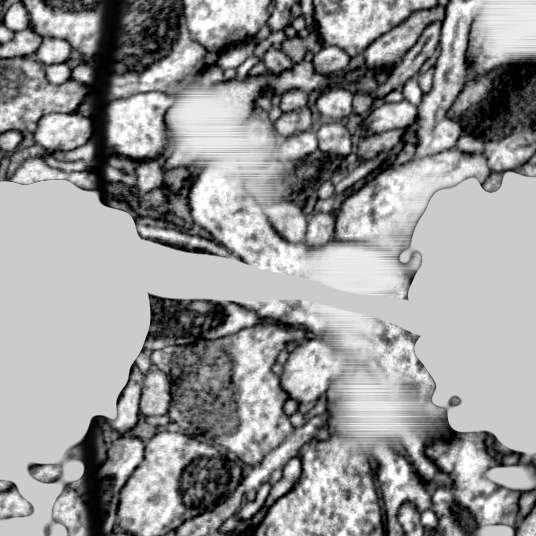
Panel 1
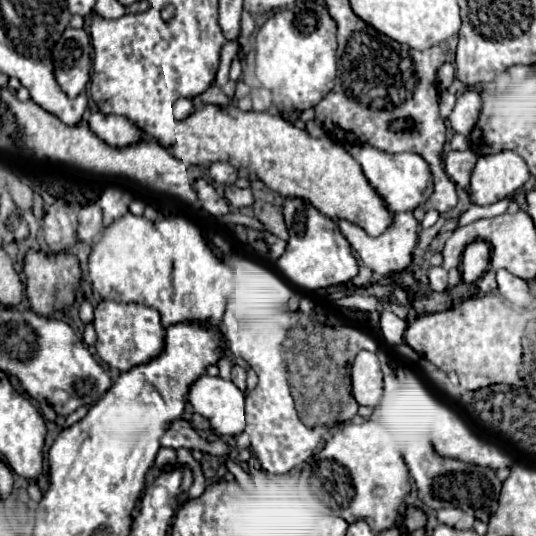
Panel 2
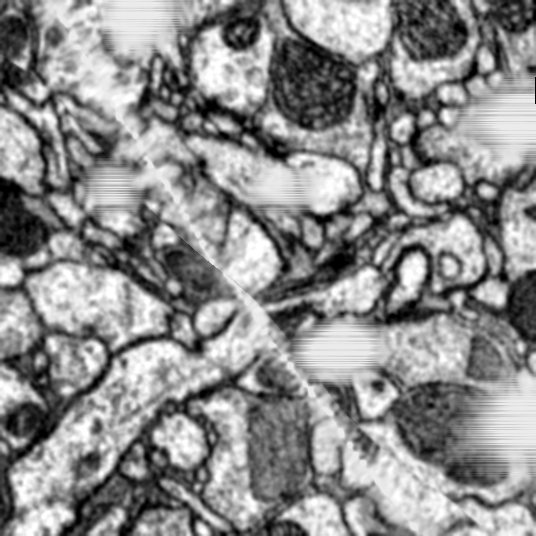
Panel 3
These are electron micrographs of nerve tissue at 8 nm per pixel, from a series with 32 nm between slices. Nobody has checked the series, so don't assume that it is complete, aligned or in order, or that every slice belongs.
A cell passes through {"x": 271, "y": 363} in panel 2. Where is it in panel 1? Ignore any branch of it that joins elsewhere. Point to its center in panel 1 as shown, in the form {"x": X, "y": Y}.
{"x": 262, "y": 426}

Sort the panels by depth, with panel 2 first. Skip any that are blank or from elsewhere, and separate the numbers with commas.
2, 3, 1

